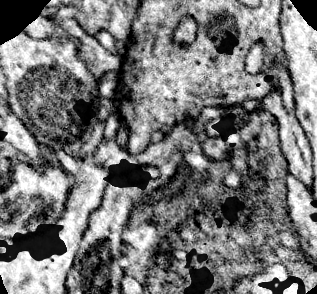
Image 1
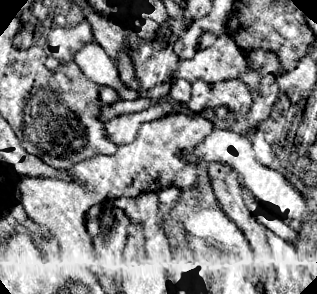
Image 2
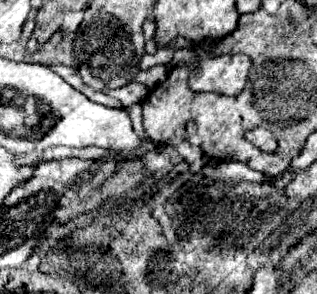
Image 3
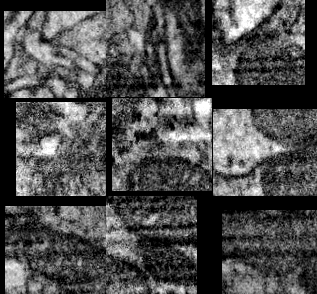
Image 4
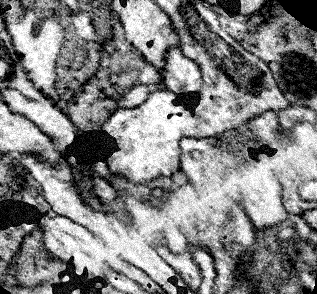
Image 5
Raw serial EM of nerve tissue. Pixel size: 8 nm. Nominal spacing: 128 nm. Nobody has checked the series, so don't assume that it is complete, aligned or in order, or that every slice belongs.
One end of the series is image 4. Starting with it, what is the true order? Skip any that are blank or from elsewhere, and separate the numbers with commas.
4, 3, 1, 2, 5

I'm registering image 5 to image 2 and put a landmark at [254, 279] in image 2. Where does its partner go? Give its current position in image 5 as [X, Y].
[37, 39]

